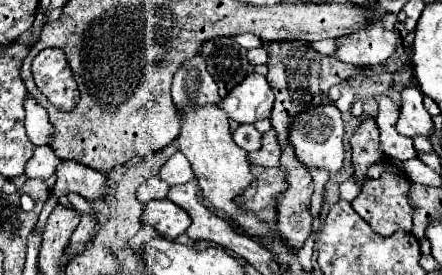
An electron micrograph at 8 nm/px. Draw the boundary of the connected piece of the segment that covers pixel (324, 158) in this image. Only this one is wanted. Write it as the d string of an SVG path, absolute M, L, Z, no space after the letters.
M320 103L314 107L308 107L306 111L298 113L290 121L288 129L288 141L294 147L294 153L300 163L306 165L318 165L324 167L330 175L338 173L344 161L344 125L340 119L340 111L332 103Z

